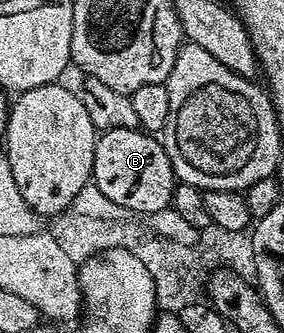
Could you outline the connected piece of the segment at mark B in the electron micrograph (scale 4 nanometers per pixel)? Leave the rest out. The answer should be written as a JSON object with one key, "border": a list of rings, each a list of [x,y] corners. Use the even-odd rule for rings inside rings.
{"border":[[[139,127],[108,130],[101,133],[94,142],[94,174],[92,183],[116,206],[120,206],[127,213],[143,212],[149,214],[156,210],[171,207],[174,199],[176,177],[172,170],[172,162],[166,153],[166,145],[157,135],[151,134]]]}

